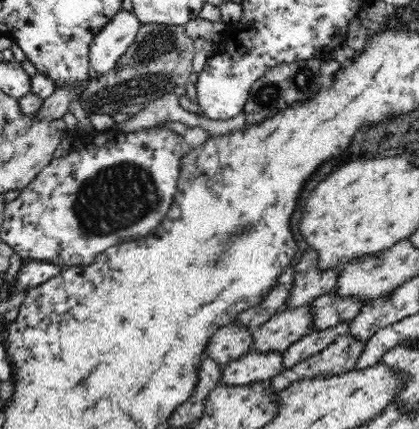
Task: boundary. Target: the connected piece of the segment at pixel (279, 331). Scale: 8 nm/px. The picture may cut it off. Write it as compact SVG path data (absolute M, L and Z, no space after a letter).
M311 305L283 308L269 321L251 331L251 350L255 352L283 352L292 343L309 334L313 323Z

